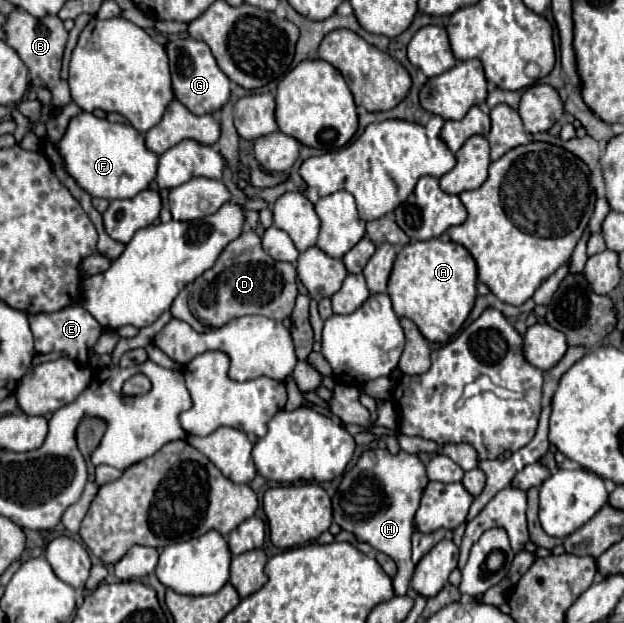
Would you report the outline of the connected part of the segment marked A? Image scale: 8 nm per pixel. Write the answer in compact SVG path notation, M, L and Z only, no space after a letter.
M448 239L414 241L404 245L396 255L388 279L388 295L394 313L412 319L430 343L448 343L460 331L474 307L476 281L476 263L462 245Z

